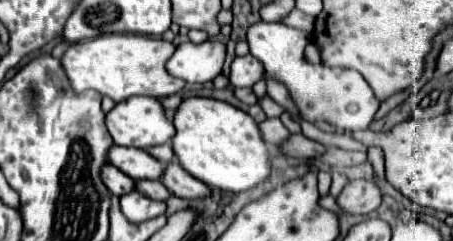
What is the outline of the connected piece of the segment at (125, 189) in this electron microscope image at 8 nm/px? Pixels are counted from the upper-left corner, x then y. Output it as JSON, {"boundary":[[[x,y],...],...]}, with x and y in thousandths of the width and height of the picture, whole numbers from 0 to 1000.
{"boundary":[[[232,689],[227,697],[227,755],[236,755],[245,805],[254,805],[254,813],[272,813],[272,805],[285,805],[285,797],[302,788],[298,747],[285,739],[280,722],[272,722],[254,689]]]}

